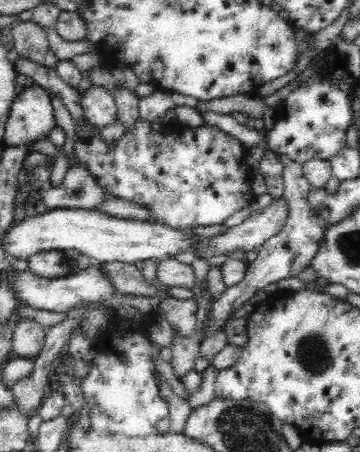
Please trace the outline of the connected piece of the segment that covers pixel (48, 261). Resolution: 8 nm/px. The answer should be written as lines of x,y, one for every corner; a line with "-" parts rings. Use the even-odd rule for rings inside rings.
76,250
47,251
33,255
29,271
41,278
63,278
75,275
91,265
91,259

